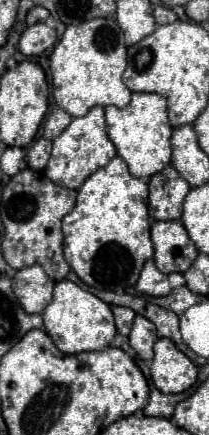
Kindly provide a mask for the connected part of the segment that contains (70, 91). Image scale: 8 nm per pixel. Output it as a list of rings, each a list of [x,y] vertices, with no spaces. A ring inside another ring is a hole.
[[[93,18],[75,26],[67,26],[63,38],[49,58],[53,76],[53,98],[59,108],[71,116],[85,116],[93,106],[125,108],[131,100],[129,88],[121,76],[127,64],[127,46],[121,28],[113,18]]]

